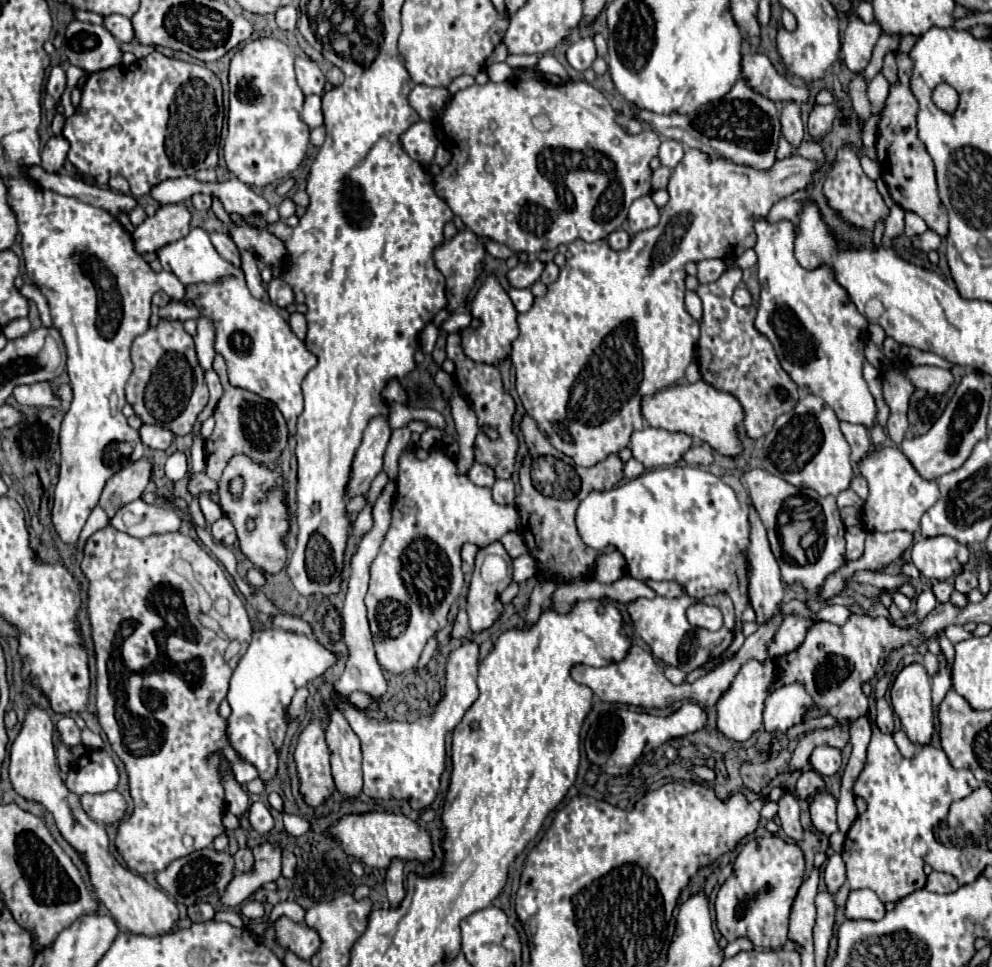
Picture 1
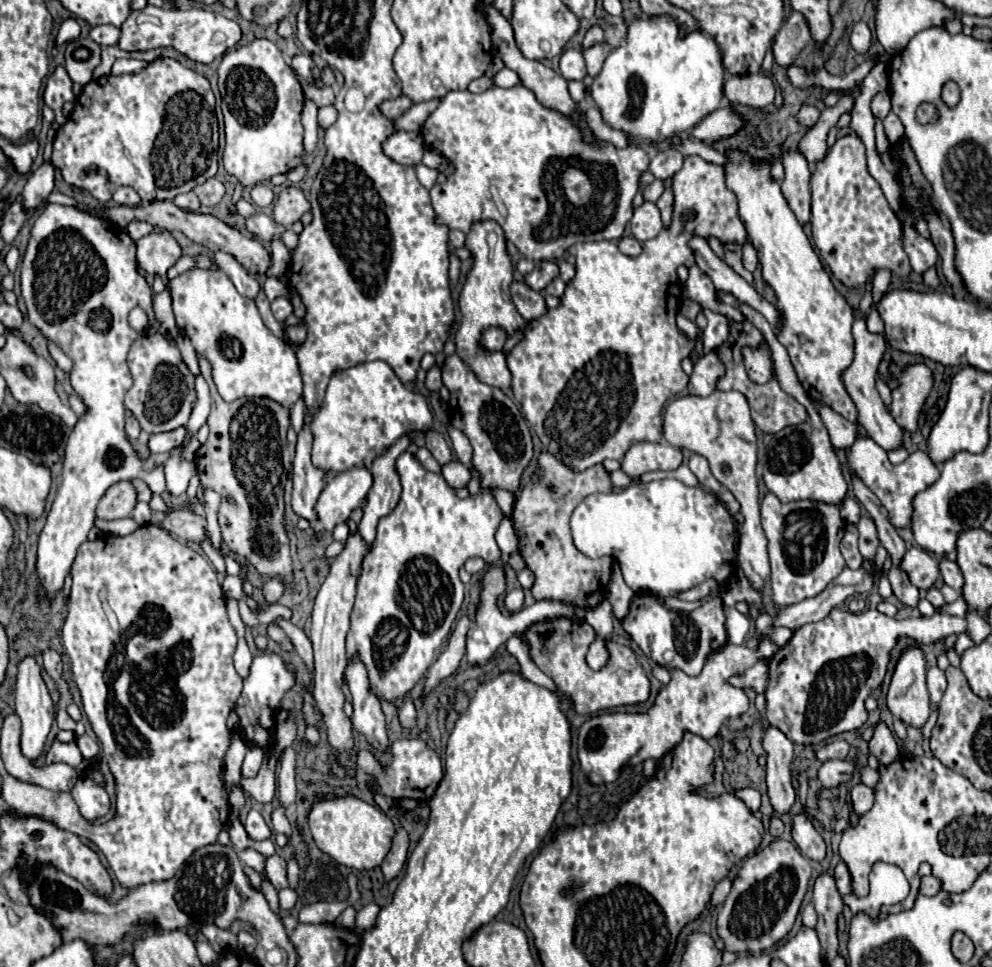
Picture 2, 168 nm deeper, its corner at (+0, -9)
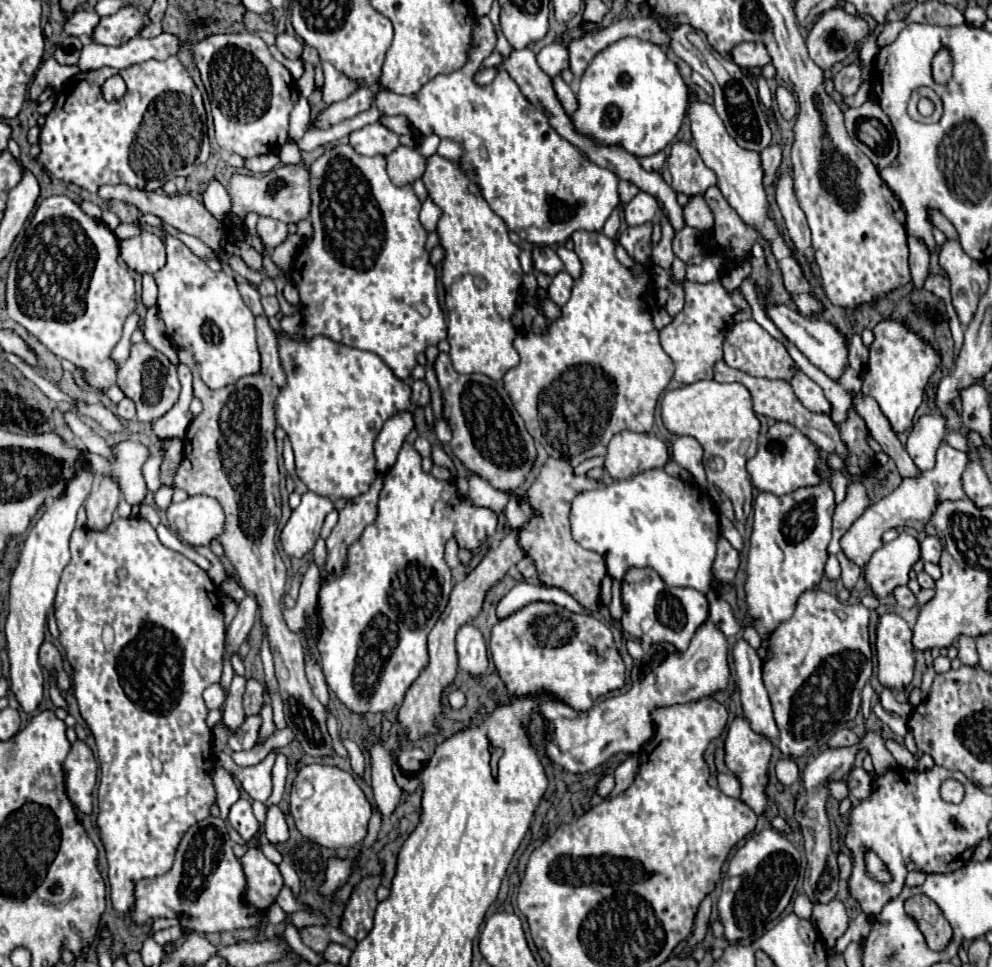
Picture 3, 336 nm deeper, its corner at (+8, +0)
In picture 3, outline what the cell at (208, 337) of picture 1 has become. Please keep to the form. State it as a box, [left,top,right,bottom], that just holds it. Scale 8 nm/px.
[154,484,174,510]

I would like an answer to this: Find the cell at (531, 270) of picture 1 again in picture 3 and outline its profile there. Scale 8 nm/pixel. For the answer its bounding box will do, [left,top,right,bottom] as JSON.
[532,246,564,276]

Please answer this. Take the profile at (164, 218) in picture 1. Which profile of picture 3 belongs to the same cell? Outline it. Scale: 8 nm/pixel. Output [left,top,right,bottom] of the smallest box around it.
[120,232,166,274]

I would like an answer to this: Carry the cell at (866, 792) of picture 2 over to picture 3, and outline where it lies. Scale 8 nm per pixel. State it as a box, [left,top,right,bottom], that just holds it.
[848,768,872,800]

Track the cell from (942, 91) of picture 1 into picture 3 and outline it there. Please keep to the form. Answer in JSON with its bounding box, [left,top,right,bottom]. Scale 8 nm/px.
[932,50,952,84]

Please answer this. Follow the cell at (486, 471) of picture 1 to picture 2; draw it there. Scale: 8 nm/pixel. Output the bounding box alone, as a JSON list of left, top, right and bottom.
[442,461,470,489]

